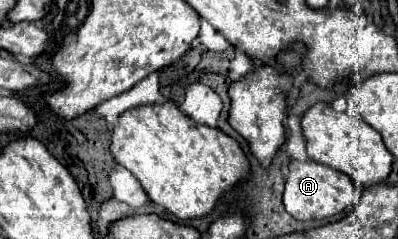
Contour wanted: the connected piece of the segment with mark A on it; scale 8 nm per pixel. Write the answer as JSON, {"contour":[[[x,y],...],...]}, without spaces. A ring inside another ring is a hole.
{"contour":[[[290,161],[290,175],[286,179],[284,191],[284,207],[286,211],[298,221],[312,221],[312,219],[326,219],[332,215],[342,213],[344,209],[356,205],[360,199],[360,189],[340,171],[328,169],[316,161]]]}

